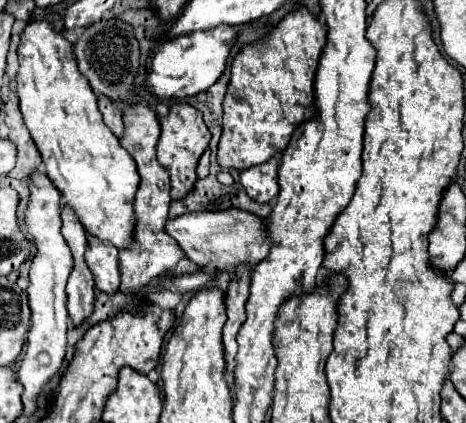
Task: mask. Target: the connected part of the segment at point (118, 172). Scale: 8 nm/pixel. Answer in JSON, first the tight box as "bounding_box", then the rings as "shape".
{"bounding_box":[16,18,140,250],"shape":[[[30,18],[18,38],[20,44],[16,50],[18,52],[16,82],[20,94],[20,110],[32,134],[32,140],[36,142],[42,154],[42,162],[48,178],[58,190],[62,190],[62,202],[70,204],[70,208],[74,210],[74,214],[78,214],[78,220],[82,222],[86,232],[90,232],[100,240],[114,242],[114,246],[120,250],[130,246],[132,242],[130,230],[134,230],[132,200],[134,200],[134,190],[138,190],[140,178],[136,172],[136,162],[118,142],[118,138],[122,136],[120,110],[106,96],[98,96],[98,104],[96,104],[94,90],[90,88],[86,78],[82,78],[82,74],[78,72],[78,62],[72,52],[72,44],[62,34],[54,32],[52,22],[42,18]]]}

